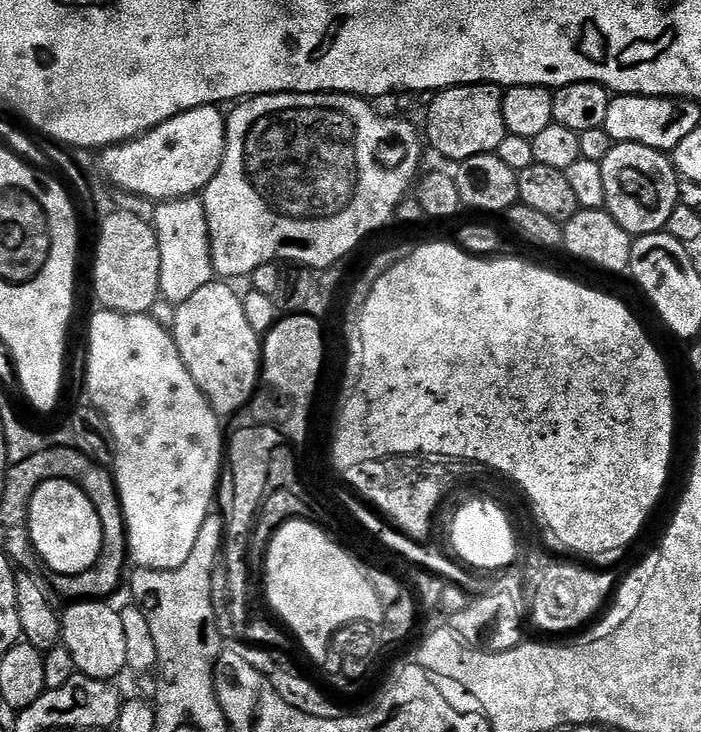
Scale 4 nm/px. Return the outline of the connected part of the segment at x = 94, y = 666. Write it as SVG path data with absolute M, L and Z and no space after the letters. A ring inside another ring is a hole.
M77 599L75 602L69 603L68 609L63 609L62 619L60 625L62 626L62 646L66 650L70 650L70 658L74 658L74 666L76 667L77 673L81 676L89 676L90 678L98 678L99 680L107 680L109 682L115 681L116 675L120 671L125 671L128 668L128 663L126 662L126 637L122 634L122 618L120 617L119 611L114 607L111 608L110 603L101 602L99 599Z

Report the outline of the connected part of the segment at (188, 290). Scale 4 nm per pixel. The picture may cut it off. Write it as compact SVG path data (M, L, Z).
M199 195L166 200L155 205L154 227L160 251L160 295L171 304L186 302L202 286L213 283L212 256L208 252L208 223Z

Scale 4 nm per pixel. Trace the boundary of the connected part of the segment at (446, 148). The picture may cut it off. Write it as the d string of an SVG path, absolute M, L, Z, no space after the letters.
M463 84L457 88L446 88L443 92L435 93L431 97L432 105L428 108L428 136L426 132L426 140L432 143L432 148L440 156L445 156L446 159L452 160L451 162L459 162L466 158L474 158L478 154L492 154L495 153L496 147L502 142L502 138L508 135L508 127L502 118L502 102L504 97L501 89L497 88L495 84Z

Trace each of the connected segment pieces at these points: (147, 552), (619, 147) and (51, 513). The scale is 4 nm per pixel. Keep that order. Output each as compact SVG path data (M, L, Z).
M96 310L92 316L92 321L88 324L88 396L91 407L97 408L100 413L106 418L106 422L110 426L110 434L112 442L116 445L116 455L114 457L114 477L116 489L119 492L120 504L123 508L124 524L127 528L127 555L130 557L131 563L136 568L149 568L150 570L174 570L178 566L182 566L182 562L186 562L186 558L190 558L190 550L194 550L194 542L198 542L198 534L202 530L202 522L206 522L208 513L213 511L214 501L216 499L216 486L221 483L220 468L222 472L222 461L226 456L226 432L220 429L222 424L221 417L217 416L215 410L210 406L208 399L202 394L202 390L194 382L194 378L190 378L190 370L186 370L186 362L182 362L182 354L178 354L178 346L176 340L172 336L169 329L158 326L158 322L154 322L154 318L150 314L139 312L138 314L126 314L125 312L109 312L107 310Z
M613 143L610 154L600 161L602 179L606 185L604 208L635 238L663 232L668 227L668 219L677 204L681 203L680 184L676 165L665 153L641 144Z
M44 480L33 492L28 502L28 528L32 547L37 557L48 563L50 573L57 576L80 575L99 560L103 550L105 521L98 515L94 503L84 493L83 487L69 480Z

